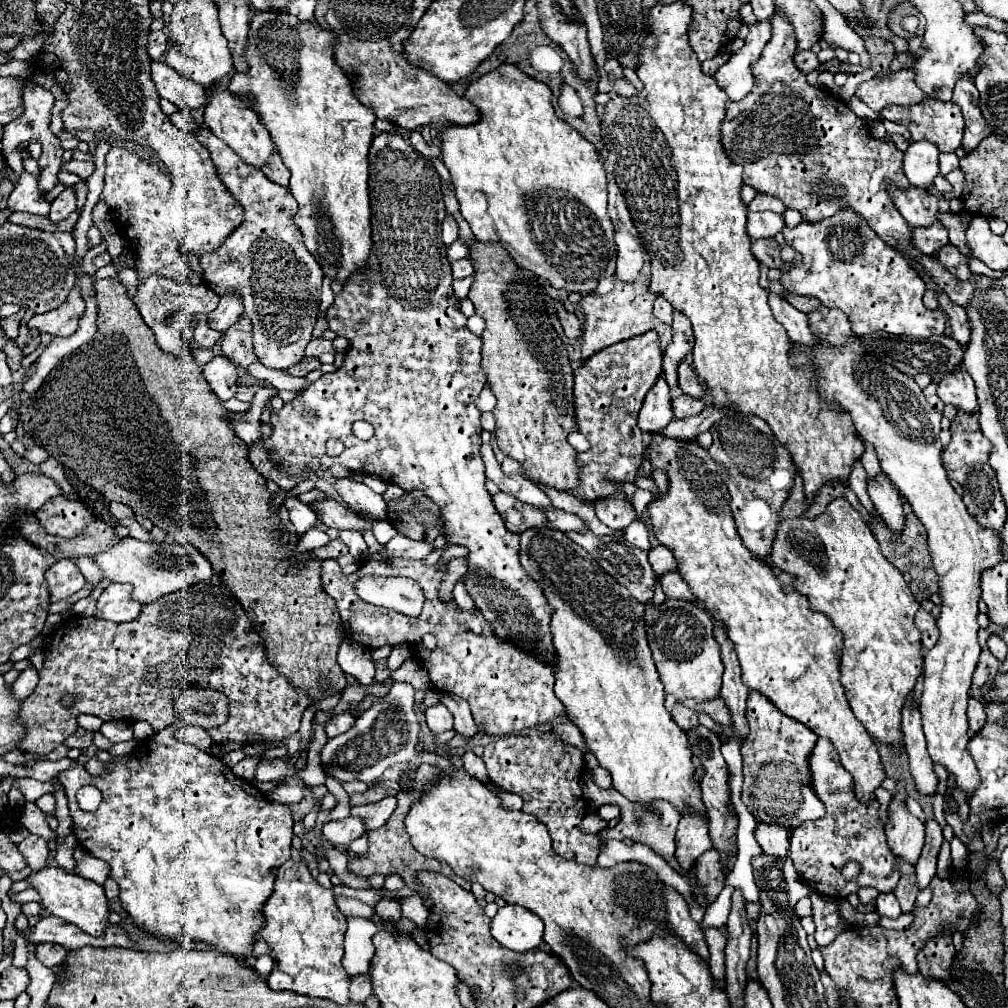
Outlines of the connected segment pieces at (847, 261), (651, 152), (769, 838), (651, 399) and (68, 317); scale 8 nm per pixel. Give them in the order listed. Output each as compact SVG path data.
M854 210L836 212L820 222L802 220L796 228L782 228L786 244L802 254L802 262L780 276L784 290L816 298L826 308L846 312L856 336L886 332L892 336L928 338L940 336L946 328L942 310L928 310L922 304L924 280L912 270L904 256L890 250Z
M674 2L674 4L658 4L654 8L650 8L648 12L650 16L650 30L644 34L644 42L640 46L640 62L642 66L636 70L638 78L644 82L644 90L638 92L634 98L612 98L606 104L606 116L602 120L602 132L606 134L606 142L608 142L608 162L614 166L614 178L622 190L622 196L626 198L630 210L636 214L632 216L634 226L638 228L640 240L646 246L650 258L652 258L652 278L650 278L650 292L664 296L676 310L680 310L684 316L690 318L692 328L694 328L694 336L696 336L696 344L694 344L694 372L698 376L698 382L712 392L712 404L716 408L732 408L740 414L752 414L762 418L772 434L778 438L778 442L782 446L788 448L792 462L798 470L798 474L804 480L804 494L806 494L806 502L812 504L814 496L820 492L822 486L826 486L828 482L842 482L844 486L848 486L848 476L852 472L852 464L858 462L864 454L864 442L856 436L854 424L850 422L848 414L842 414L838 410L832 410L830 406L826 406L824 400L820 400L820 396L814 390L814 372L804 366L804 368L792 368L790 366L790 338L786 338L786 330L776 322L776 318L772 316L772 310L768 306L768 292L764 288L760 288L758 284L758 276L760 276L760 264L758 260L752 256L750 252L750 238L746 234L746 206L740 200L740 190L743 186L743 166L730 162L730 158L726 158L726 152L722 150L720 138L718 138L718 130L722 126L722 118L724 118L724 106L728 102L726 92L722 92L712 76L706 76L700 70L700 62L698 58L694 58L694 50L690 50L690 42L686 38L686 30L692 18L690 6L686 6L684 2Z
M756 822L754 838L760 844L764 854L778 854L782 858L788 856L788 830L780 824L768 824L768 822Z
M658 378L658 382L650 388L646 394L646 400L640 408L638 414L638 428L642 432L662 432L670 420L672 420L672 410L670 410L670 396L668 396L668 384L664 378Z
M74 286L66 304L62 304L58 310L52 310L50 314L36 314L32 320L26 322L26 326L50 336L72 336L76 332L78 320L84 314L84 308L86 306L80 296L80 289Z

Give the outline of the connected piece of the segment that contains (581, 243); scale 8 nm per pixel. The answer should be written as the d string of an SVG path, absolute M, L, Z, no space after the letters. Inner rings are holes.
M502 64L500 68L484 74L482 78L472 82L466 90L466 98L470 102L476 102L476 106L482 114L482 120L476 122L476 124L470 124L470 126L450 126L450 128L446 128L442 132L442 158L444 158L446 168L450 170L450 176L452 176L452 184L454 184L454 190L456 190L456 200L460 204L460 214L470 224L472 234L476 236L478 242L500 242L518 266L532 272L536 278L548 280L550 286L556 288L556 290L566 290L568 294L570 292L590 294L590 292L596 292L598 280L602 276L614 276L614 272L616 272L614 228L612 228L612 222L606 214L606 196L608 196L606 172L604 172L604 166L600 162L600 156L598 156L598 150L594 148L594 144L590 144L570 124L566 124L564 120L554 116L550 96L552 96L552 92L548 90L546 84L532 80L530 76L526 76L522 70L518 70L512 64Z

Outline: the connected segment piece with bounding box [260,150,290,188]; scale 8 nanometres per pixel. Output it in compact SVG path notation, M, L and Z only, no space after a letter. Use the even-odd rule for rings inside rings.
M278 150L272 152L272 156L266 160L266 164L264 164L260 170L262 170L262 172L266 174L266 178L270 178L272 182L276 182L276 184L280 184L280 186L284 186L284 188L288 186L290 172L288 172L288 168L284 166L284 162L282 162Z

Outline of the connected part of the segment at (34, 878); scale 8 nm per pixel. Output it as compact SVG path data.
M42 868L40 872L32 872L26 880L30 882L30 886L34 890L38 890L44 908L52 916L58 916L70 924L76 924L82 932L86 932L90 936L100 936L110 926L110 920L108 920L110 908L108 908L104 888L100 884L86 880L78 874L66 872L62 868Z

